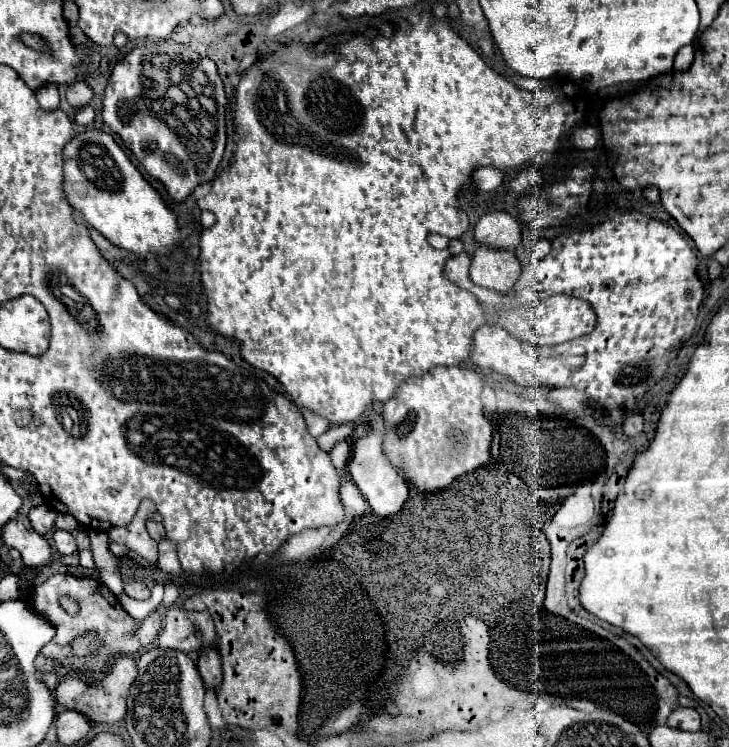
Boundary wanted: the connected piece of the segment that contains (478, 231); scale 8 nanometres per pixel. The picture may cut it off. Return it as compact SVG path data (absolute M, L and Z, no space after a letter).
M493 211L477 221L473 239L491 249L515 249L521 243L521 227L509 213Z

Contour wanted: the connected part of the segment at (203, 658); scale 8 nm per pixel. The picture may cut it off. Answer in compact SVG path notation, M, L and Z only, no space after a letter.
M207 649L199 655L197 661L197 669L201 673L201 679L205 683L207 689L219 689L219 683L223 681L223 673L221 673L221 657L217 653L217 649Z

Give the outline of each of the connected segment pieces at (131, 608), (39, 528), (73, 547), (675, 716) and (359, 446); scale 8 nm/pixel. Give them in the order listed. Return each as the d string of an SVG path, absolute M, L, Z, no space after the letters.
M155 585L155 587L151 589L151 597L145 599L145 601L131 599L131 597L125 595L125 593L119 595L119 603L121 603L121 607L133 617L135 629L141 625L141 621L143 621L149 613L153 613L153 611L161 605L161 599L163 599L163 585Z
M39 505L29 511L29 521L39 535L47 535L53 529L55 519L57 519L57 511L53 511L47 505Z
M55 531L53 541L55 541L57 551L59 551L61 555L77 553L77 543L75 543L75 539L73 539L73 535L71 535L69 531Z
M677 707L667 719L667 727L675 727L675 729L681 729L681 731L699 731L701 719L699 719L699 713L695 709Z
M381 415L375 417L371 431L357 439L353 445L353 455L349 457L347 463L347 473L351 475L353 483L359 487L359 491L365 495L365 499L369 501L371 509L381 515L381 517L389 517L399 513L399 509L403 507L403 503L409 497L409 487L405 483L405 479L399 475L399 471L395 471L395 467L389 463L389 459L385 459L383 453L383 439L385 439L385 421Z

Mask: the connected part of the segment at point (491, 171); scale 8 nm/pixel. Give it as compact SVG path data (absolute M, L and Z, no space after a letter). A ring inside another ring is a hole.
M479 167L475 173L473 173L473 183L481 189L481 191L493 191L501 185L505 173L501 173L499 169L495 167Z

